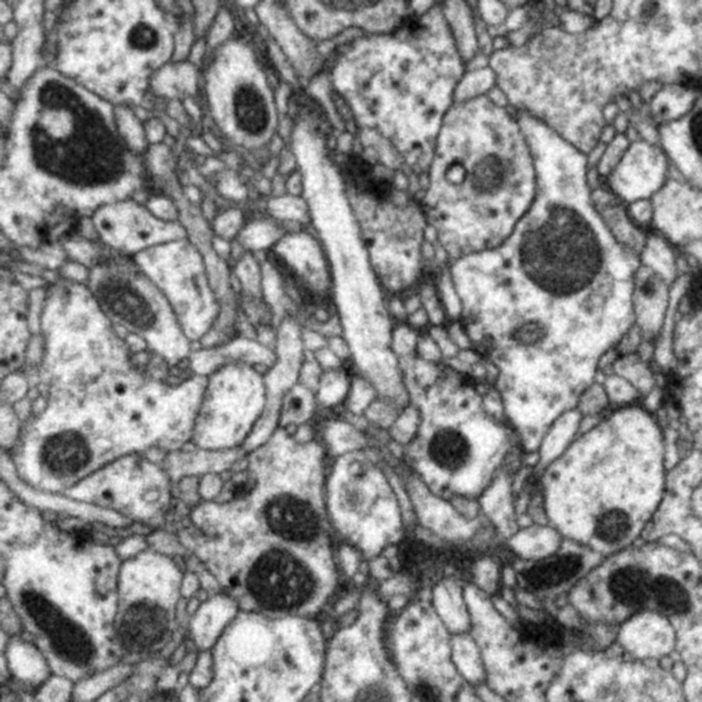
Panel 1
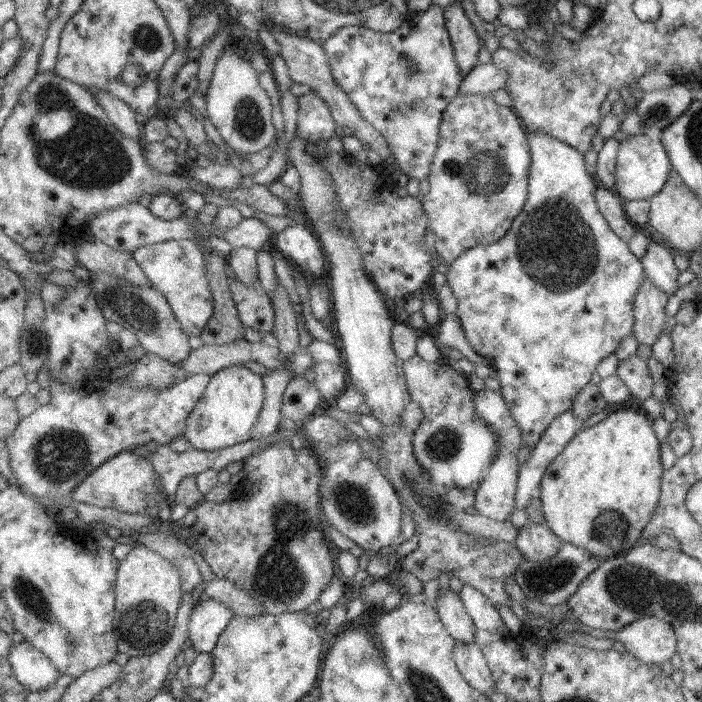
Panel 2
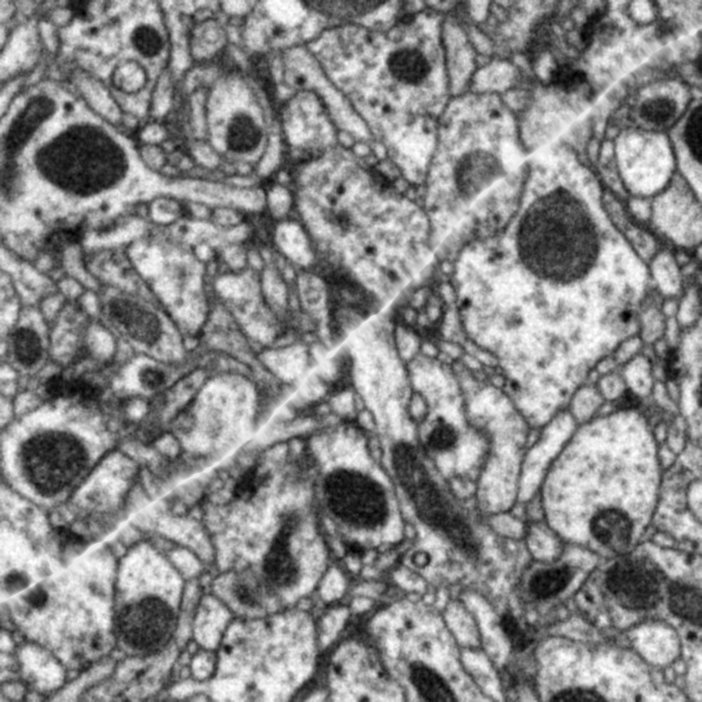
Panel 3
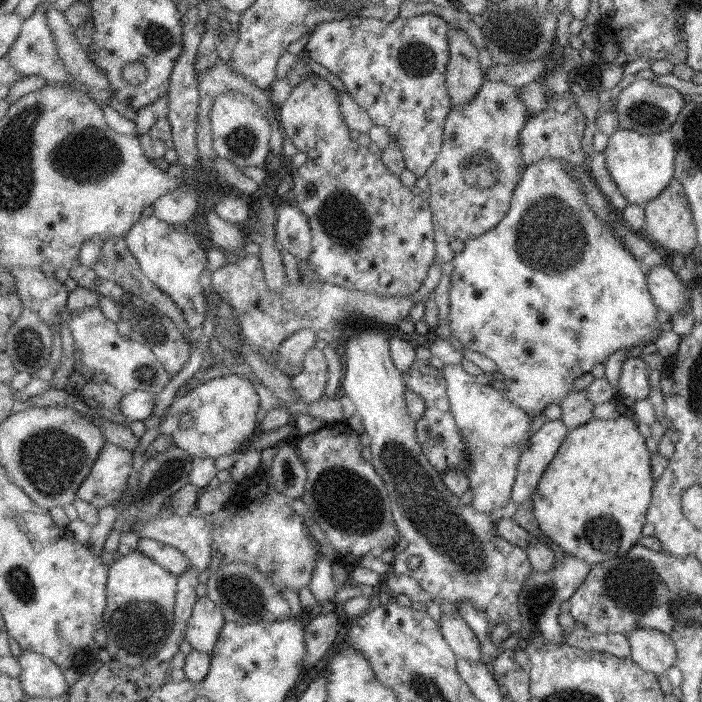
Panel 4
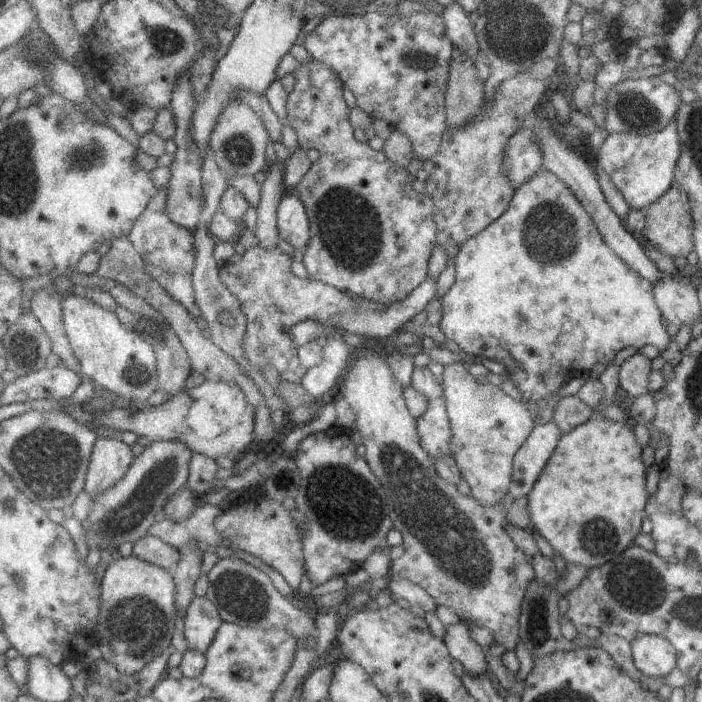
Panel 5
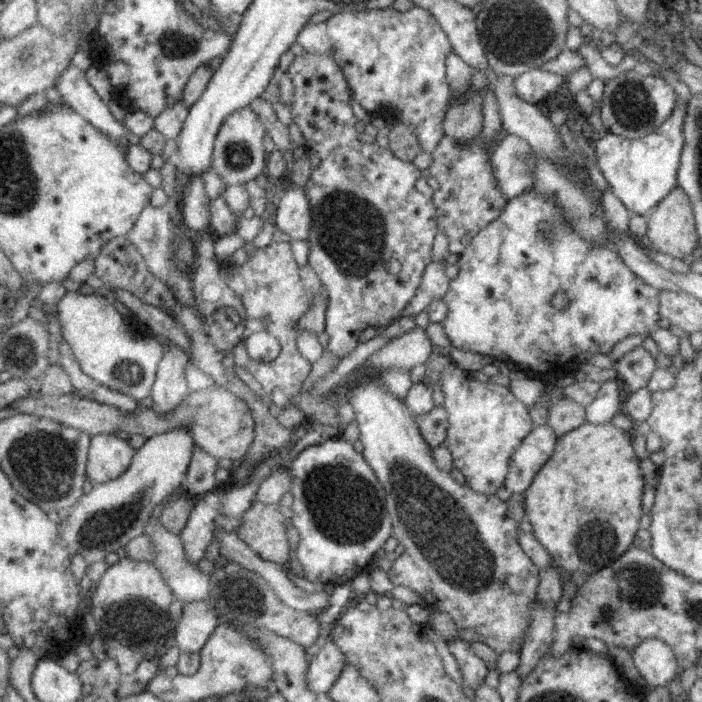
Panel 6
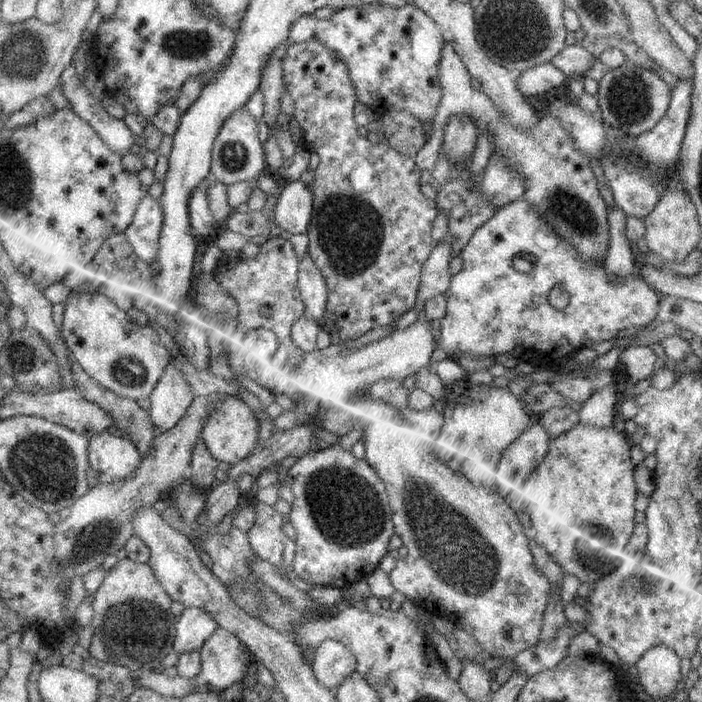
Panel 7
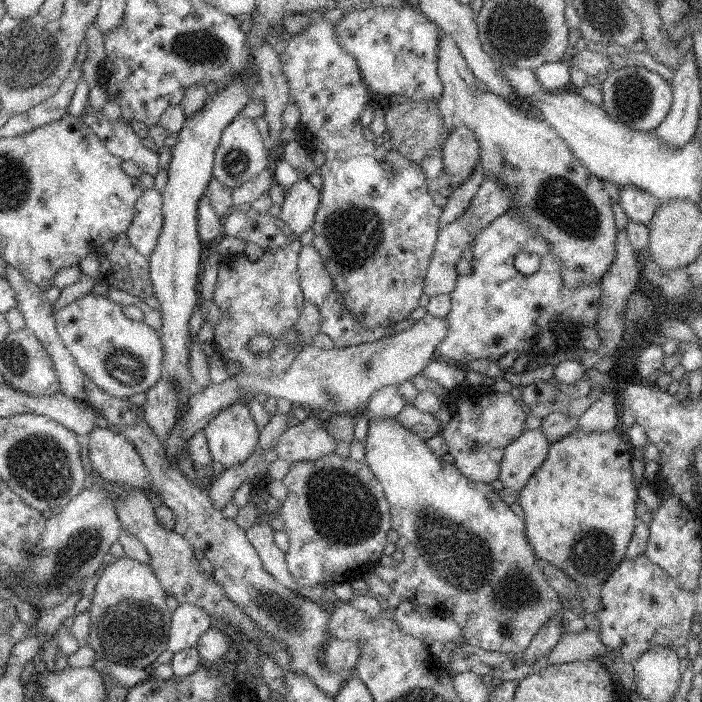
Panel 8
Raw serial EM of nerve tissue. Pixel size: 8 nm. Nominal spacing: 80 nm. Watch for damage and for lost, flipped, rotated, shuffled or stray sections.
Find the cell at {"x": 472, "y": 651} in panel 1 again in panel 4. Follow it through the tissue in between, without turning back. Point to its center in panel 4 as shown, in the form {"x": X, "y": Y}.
{"x": 476, "y": 675}

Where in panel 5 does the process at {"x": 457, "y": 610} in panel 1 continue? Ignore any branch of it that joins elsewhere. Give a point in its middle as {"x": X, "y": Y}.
{"x": 470, "y": 654}

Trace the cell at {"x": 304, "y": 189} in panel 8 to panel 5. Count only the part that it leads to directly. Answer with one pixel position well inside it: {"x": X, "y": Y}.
{"x": 293, "y": 225}

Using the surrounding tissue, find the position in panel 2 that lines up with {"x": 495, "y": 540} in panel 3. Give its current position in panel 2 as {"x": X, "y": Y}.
{"x": 491, "y": 543}

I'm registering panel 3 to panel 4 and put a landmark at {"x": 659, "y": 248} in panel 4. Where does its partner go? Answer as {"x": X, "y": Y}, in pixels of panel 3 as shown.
{"x": 663, "y": 245}

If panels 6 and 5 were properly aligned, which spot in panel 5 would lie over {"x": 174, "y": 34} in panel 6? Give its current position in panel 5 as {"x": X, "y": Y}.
{"x": 174, "y": 34}

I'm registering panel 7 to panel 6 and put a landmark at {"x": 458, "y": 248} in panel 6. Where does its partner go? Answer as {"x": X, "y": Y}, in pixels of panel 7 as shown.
{"x": 455, "y": 246}

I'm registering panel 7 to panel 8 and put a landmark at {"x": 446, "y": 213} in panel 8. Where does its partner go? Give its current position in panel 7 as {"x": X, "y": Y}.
{"x": 443, "y": 211}

